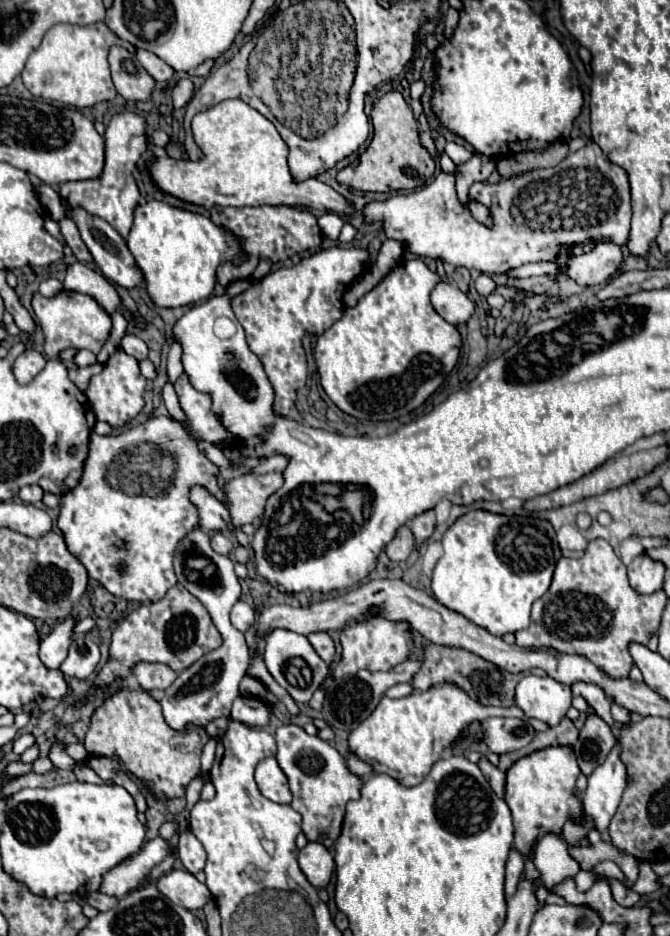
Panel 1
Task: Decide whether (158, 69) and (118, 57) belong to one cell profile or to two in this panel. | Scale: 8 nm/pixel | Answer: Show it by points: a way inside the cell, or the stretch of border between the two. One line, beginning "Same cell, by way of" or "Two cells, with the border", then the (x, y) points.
Two cells, with the border (135, 54), (137, 61), (144, 66), (148, 74), (157, 83)

